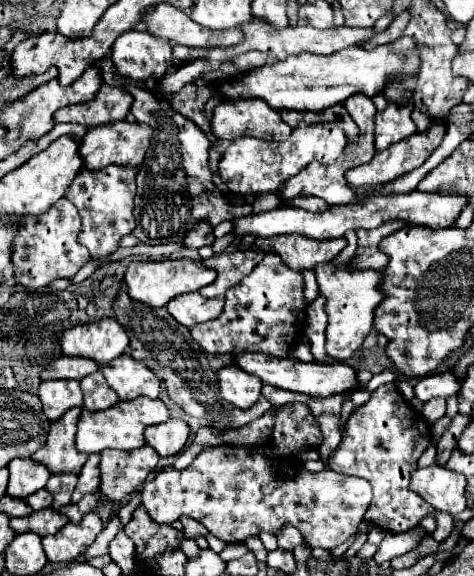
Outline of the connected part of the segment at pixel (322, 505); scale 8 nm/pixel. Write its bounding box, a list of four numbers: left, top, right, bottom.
[142,403,372,547]

